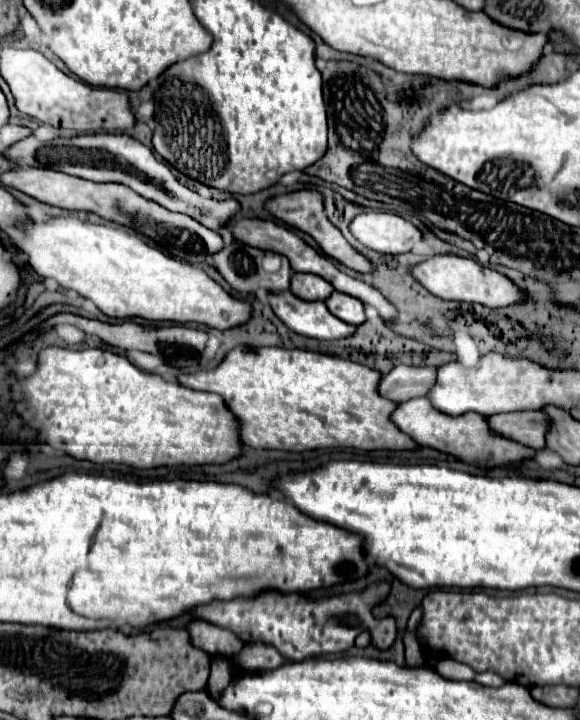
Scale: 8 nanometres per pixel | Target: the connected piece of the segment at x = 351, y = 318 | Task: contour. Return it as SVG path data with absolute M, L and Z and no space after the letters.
M331 293L331 297L325 301L327 309L339 317L341 321L345 323L351 323L351 325L363 325L365 323L365 309L363 309L363 303L351 295L345 295L345 293Z

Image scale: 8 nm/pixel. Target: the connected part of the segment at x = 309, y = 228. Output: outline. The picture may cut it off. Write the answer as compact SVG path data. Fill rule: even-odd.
M303 189L303 191L279 195L279 197L275 197L275 199L265 201L265 209L267 209L271 215L275 215L277 219L281 219L283 223L287 223L287 225L291 225L291 227L295 227L295 229L299 229L299 231L311 235L311 237L319 243L319 247L321 247L329 257L341 261L345 267L351 267L351 269L361 271L361 273L371 271L371 263L367 263L367 259L365 259L363 255L359 255L359 253L345 241L345 237L341 235L341 231L327 219L325 211L323 211L323 197L321 197L321 193ZM277 203L281 205L281 211L279 211L279 207L275 207Z

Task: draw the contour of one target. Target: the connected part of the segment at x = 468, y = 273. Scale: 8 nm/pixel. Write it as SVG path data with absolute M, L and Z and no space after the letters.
M433 255L427 261L421 261L417 265L409 267L411 275L433 295L441 299L455 299L455 301L469 301L469 303L481 303L487 307L505 307L511 303L519 303L523 299L523 293L501 273L491 271L483 265L479 265L473 259L459 257L459 255Z

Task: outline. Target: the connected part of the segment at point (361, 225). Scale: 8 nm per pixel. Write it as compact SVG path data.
M367 211L349 225L353 237L377 253L407 253L421 239L421 231L395 213Z

